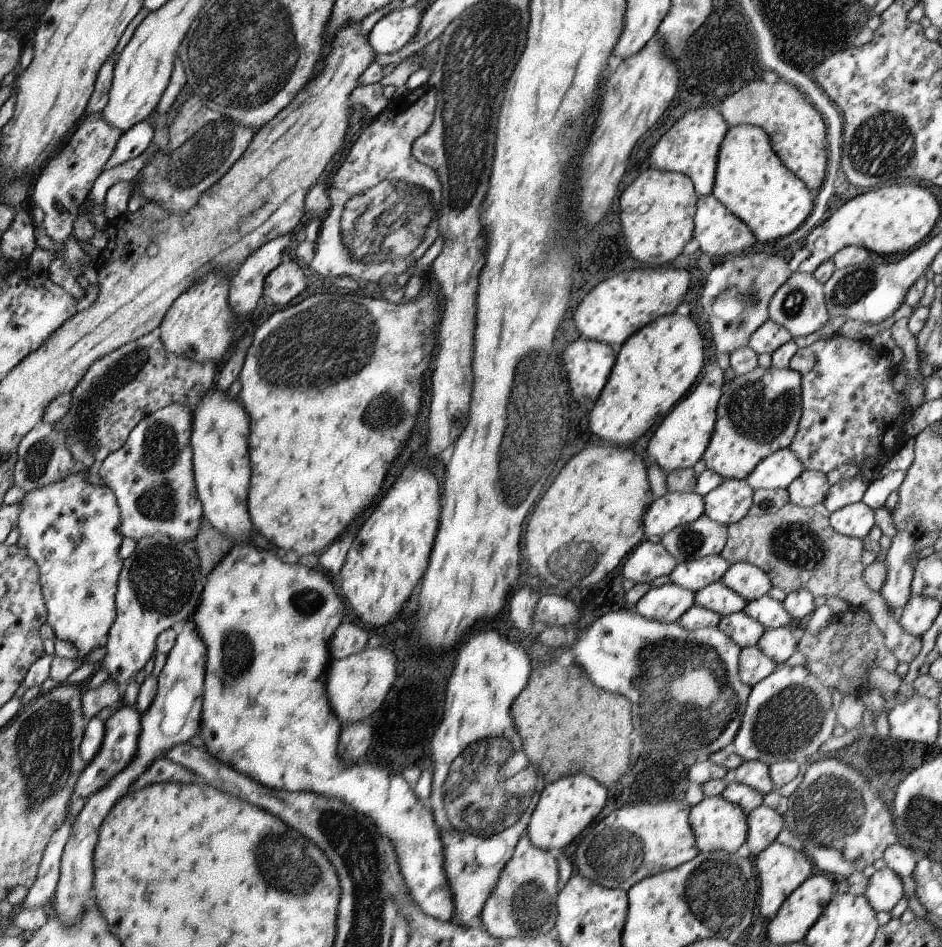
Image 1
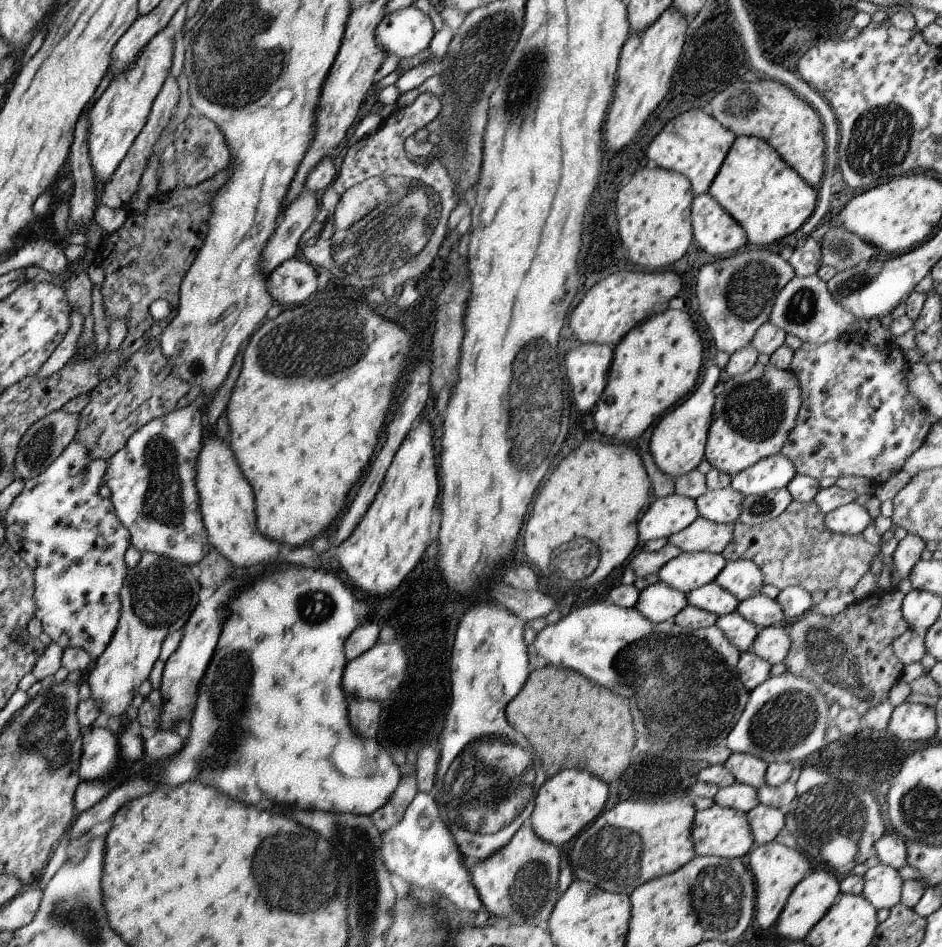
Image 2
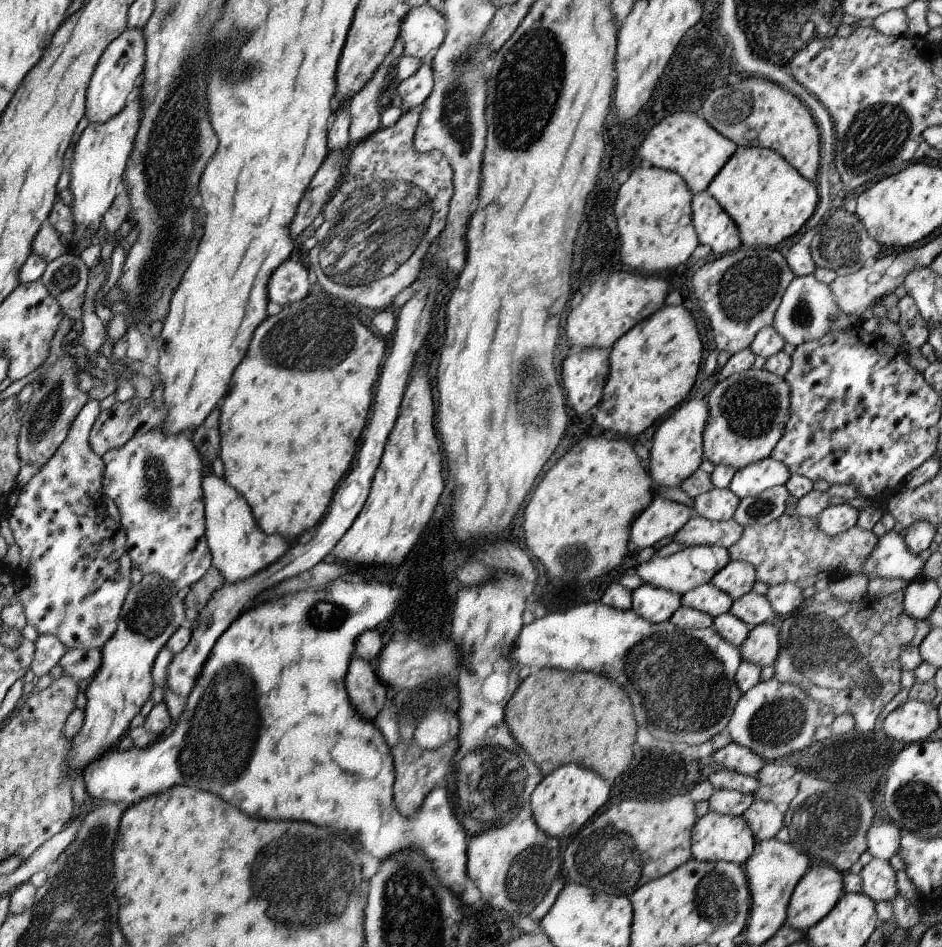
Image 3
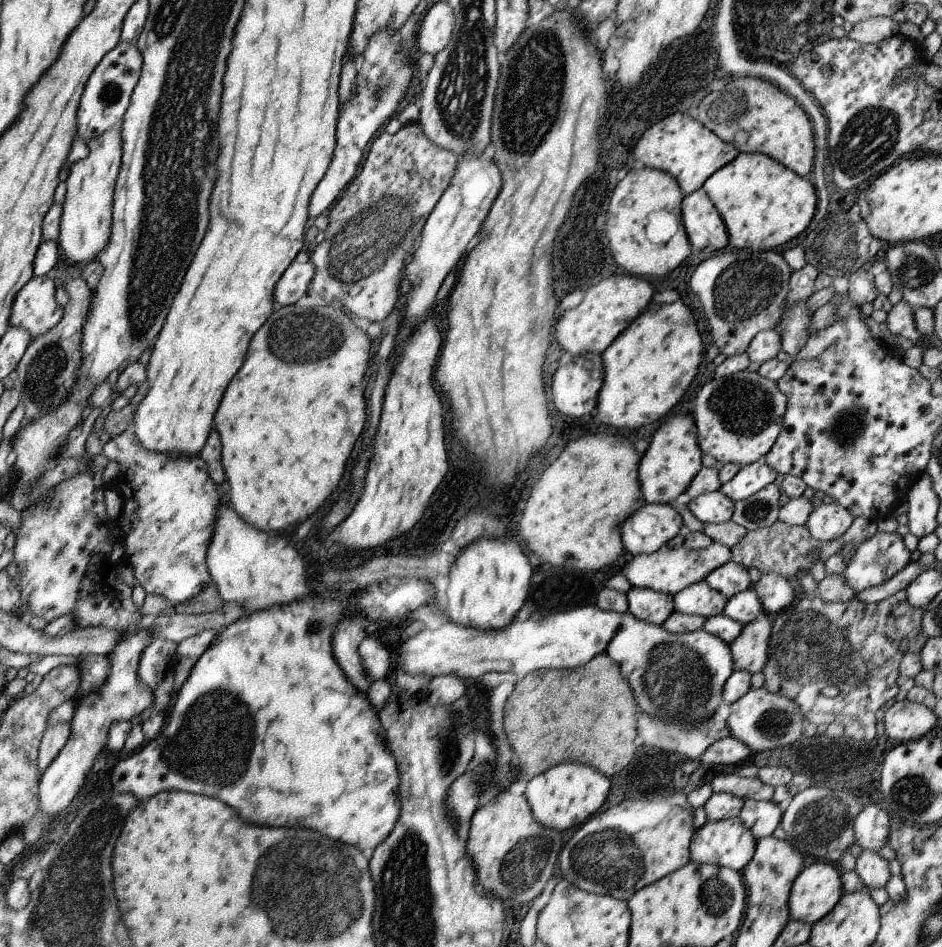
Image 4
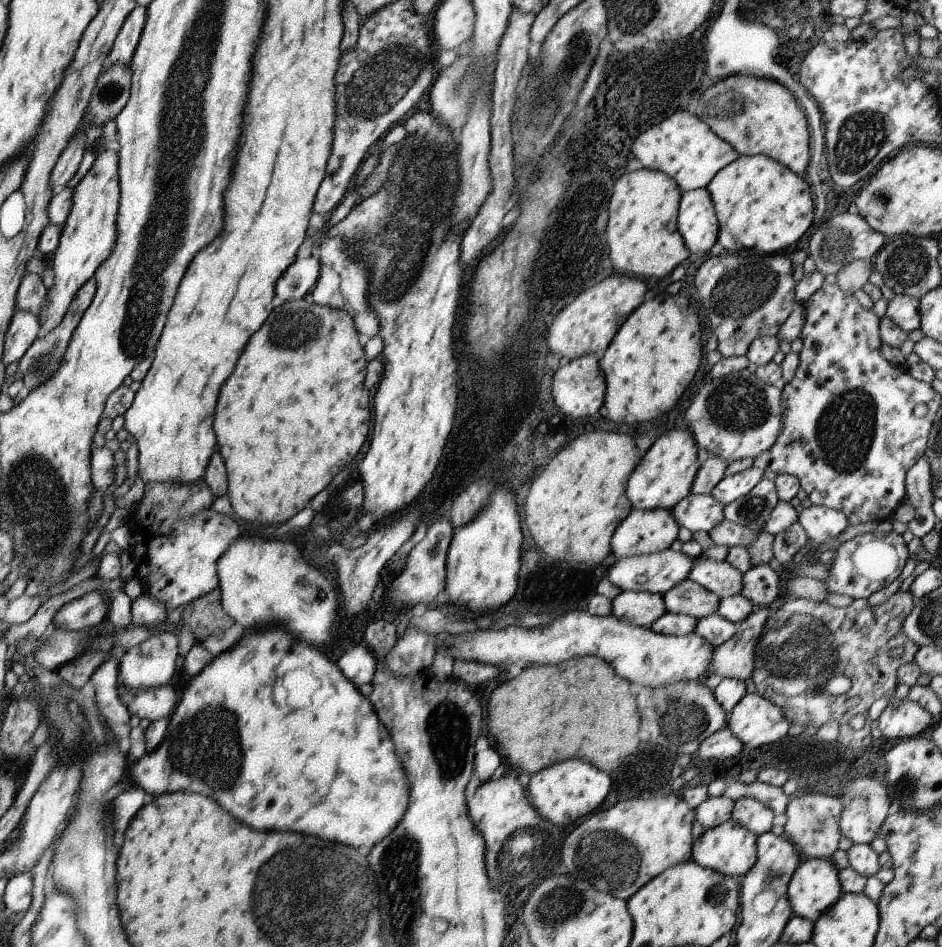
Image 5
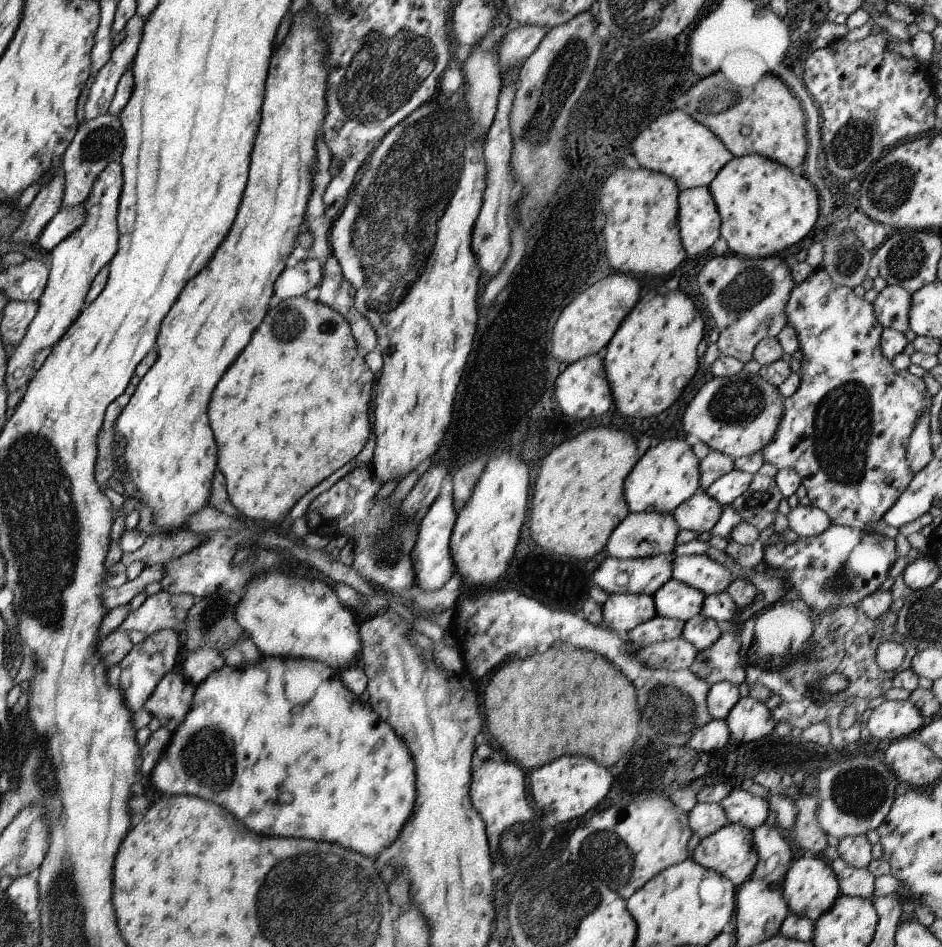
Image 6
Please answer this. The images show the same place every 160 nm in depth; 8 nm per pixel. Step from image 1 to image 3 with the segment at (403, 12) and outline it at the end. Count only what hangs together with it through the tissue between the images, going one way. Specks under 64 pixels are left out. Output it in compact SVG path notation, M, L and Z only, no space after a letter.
M424 4L412 7L411 12L400 26L400 38L404 42L404 55L425 60L434 56L443 46L447 23L438 8Z

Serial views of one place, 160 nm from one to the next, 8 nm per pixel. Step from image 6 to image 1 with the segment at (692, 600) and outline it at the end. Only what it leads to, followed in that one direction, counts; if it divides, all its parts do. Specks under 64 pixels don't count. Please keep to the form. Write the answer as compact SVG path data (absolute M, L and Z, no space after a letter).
M720 580L695 592L695 604L725 617L743 611L747 602Z

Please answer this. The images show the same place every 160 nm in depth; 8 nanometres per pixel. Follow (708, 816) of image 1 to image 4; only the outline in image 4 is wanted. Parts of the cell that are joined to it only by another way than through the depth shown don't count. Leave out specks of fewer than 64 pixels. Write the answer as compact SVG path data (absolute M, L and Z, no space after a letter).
M739 816L721 821L707 820L695 831L690 843L689 855L691 860L697 863L728 867L742 872L743 868L752 860L756 843L757 839Z

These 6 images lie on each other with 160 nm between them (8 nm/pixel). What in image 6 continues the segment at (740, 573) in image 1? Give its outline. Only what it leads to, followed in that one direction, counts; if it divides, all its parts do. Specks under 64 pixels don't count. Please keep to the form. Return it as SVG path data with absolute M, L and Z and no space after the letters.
M676 555L672 560L672 579L692 586L706 596L727 591L734 577L730 570L707 555Z

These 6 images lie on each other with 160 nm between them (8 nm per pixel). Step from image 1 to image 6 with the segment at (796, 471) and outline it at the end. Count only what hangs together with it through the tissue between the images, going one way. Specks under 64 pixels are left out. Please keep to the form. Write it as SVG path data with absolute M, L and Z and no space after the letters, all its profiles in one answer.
M734 469L729 474L718 478L709 488L704 490L710 498L714 498L721 507L732 505L750 486L753 475Z

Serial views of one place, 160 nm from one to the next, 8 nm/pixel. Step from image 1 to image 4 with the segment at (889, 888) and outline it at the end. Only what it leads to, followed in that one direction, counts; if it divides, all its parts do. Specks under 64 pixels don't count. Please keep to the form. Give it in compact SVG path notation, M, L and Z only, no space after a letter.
M866 849L858 857L855 871L868 892L881 889L892 876L889 862L878 853Z

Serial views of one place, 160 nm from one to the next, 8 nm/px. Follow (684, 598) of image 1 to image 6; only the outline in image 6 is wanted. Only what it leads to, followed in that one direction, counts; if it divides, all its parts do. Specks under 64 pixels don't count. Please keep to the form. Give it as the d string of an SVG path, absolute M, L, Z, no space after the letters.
M614 594L602 605L603 626L625 636L630 630L657 616L652 595Z

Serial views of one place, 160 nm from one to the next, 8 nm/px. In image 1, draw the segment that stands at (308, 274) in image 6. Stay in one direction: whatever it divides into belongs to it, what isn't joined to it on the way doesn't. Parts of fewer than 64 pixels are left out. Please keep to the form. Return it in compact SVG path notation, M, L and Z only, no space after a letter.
M299 261L284 263L267 277L263 296L278 306L288 306L306 288L304 274L308 270Z

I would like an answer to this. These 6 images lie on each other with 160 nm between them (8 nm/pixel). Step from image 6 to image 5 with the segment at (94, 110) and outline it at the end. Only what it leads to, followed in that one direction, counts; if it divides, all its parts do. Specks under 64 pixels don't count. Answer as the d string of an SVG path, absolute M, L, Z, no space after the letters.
M137 5L135 10L132 10L130 17L120 30L119 37L116 38L115 45L110 50L109 64L112 66L122 64L126 68L131 68L130 63L139 44L146 18L147 10L144 7Z

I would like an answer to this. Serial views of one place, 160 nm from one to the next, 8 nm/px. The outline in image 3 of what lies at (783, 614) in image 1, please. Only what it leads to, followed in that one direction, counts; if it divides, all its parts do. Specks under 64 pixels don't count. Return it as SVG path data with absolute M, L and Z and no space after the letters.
M748 592L742 598L733 600L729 610L734 616L737 616L750 628L759 626L768 622L769 624L778 624L770 602L766 596Z

